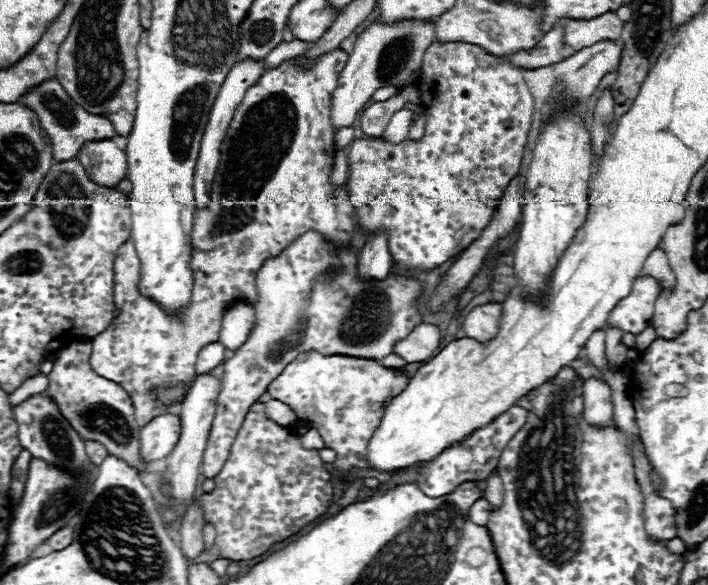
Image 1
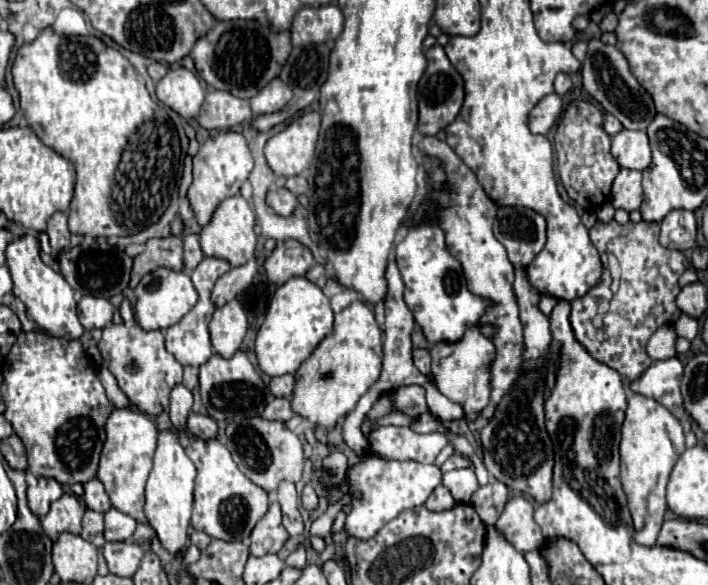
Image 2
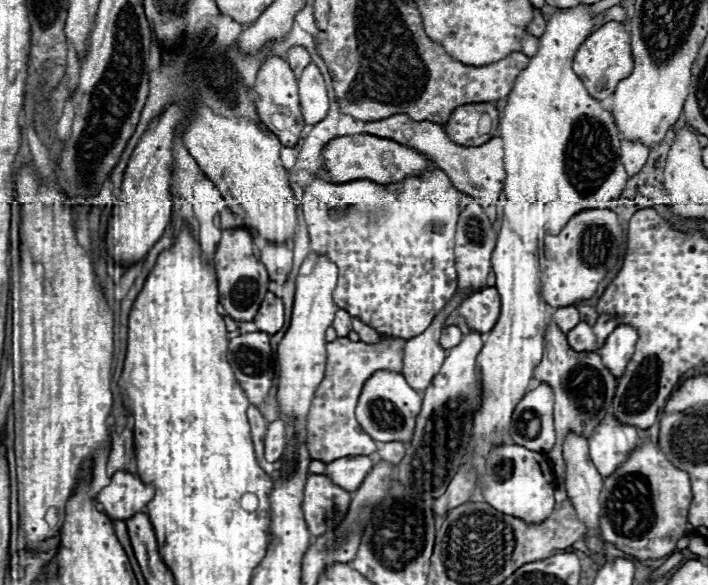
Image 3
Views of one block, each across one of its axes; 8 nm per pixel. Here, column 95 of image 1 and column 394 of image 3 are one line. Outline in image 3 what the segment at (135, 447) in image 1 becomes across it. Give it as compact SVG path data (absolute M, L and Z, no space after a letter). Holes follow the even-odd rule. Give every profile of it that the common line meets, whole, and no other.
M378 370L374 372L358 398L356 406L356 420L362 426L362 430L372 436L376 442L410 442L410 434L414 434L414 418L418 416L418 410L422 406L422 396L414 392L402 374L390 372L390 370Z

